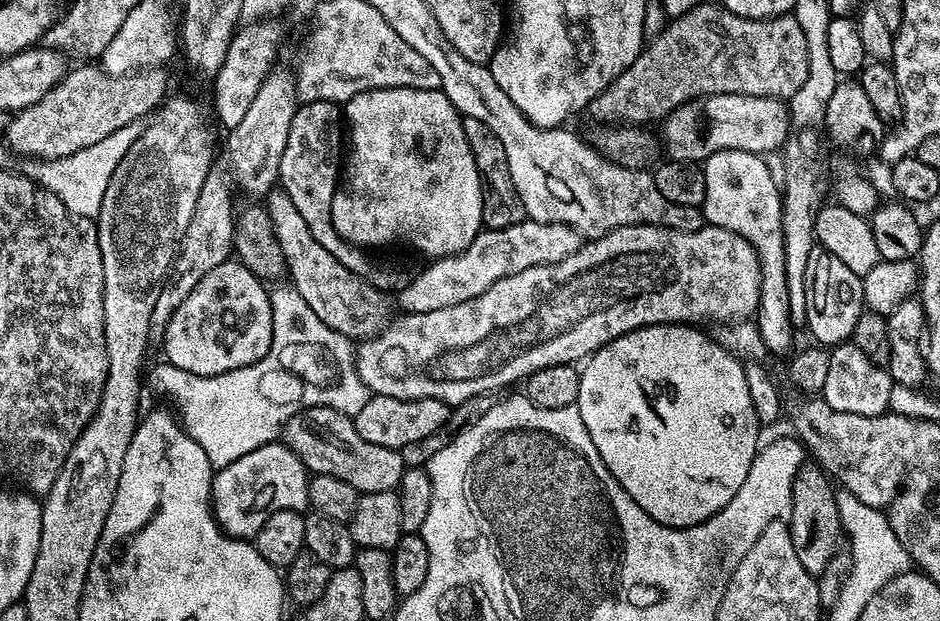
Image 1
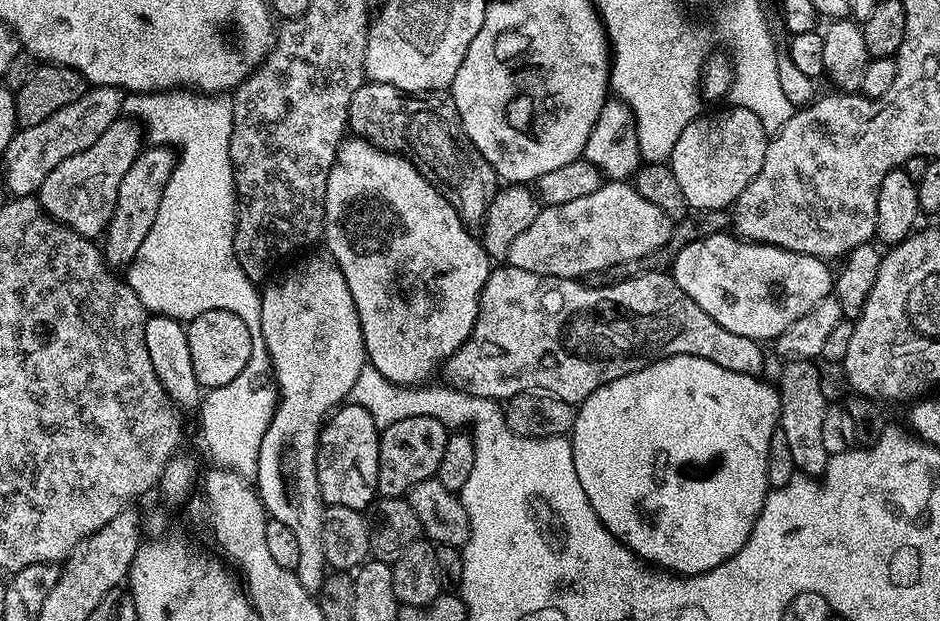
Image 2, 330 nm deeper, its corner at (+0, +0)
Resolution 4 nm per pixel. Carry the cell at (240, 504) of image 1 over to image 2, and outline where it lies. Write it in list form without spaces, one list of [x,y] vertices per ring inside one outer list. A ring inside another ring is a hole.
[[[348,402],[331,413],[330,419],[321,427],[320,445],[316,447],[318,490],[325,505],[364,510],[377,499],[379,445],[380,429],[362,406]]]

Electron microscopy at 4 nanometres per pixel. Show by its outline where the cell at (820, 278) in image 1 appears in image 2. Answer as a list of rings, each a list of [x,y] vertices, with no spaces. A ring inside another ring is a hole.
[[[731,231],[710,234],[683,246],[670,267],[672,281],[718,326],[730,334],[761,342],[775,341],[786,326],[814,310],[834,288],[834,272],[817,256],[807,256],[773,244],[756,244]]]

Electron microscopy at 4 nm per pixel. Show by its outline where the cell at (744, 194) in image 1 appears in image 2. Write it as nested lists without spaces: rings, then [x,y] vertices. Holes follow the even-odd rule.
[[[728,106],[725,112],[704,115],[691,120],[674,142],[670,167],[682,194],[686,194],[689,209],[727,209],[762,170],[770,136],[758,122],[758,114],[750,114],[745,108]]]

